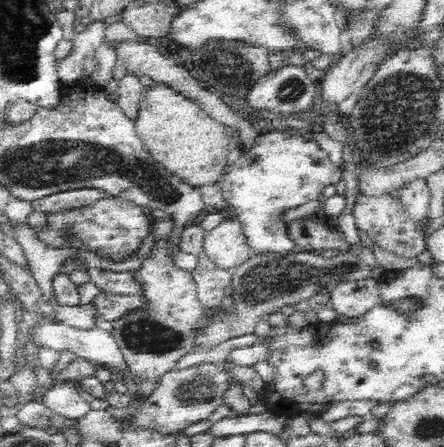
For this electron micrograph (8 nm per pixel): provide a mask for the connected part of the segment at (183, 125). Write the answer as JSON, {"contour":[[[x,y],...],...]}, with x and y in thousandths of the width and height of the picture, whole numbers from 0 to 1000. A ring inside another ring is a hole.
{"contour":[[[345,183],[327,197],[302,282],[336,347],[419,412],[441,421],[484,412],[507,387],[518,309],[500,275],[374,190]]]}

